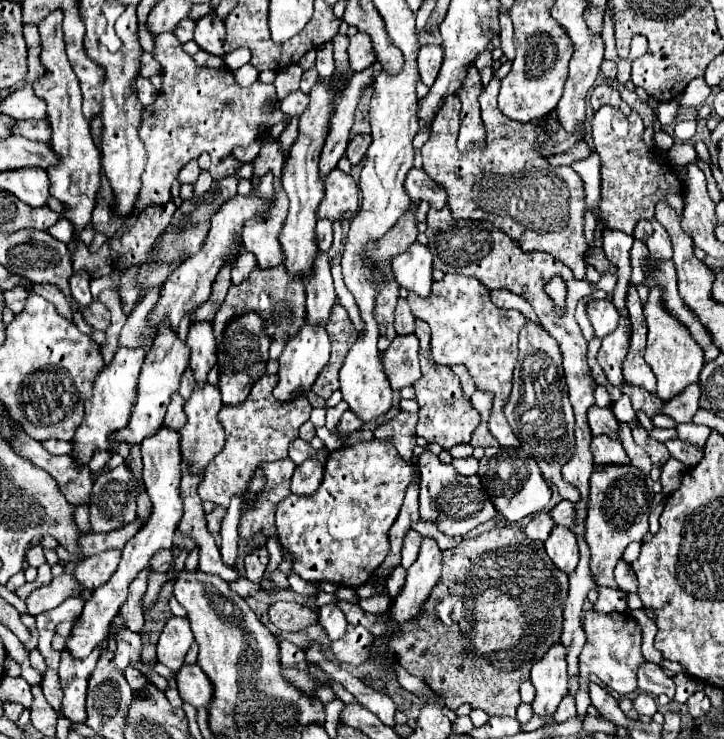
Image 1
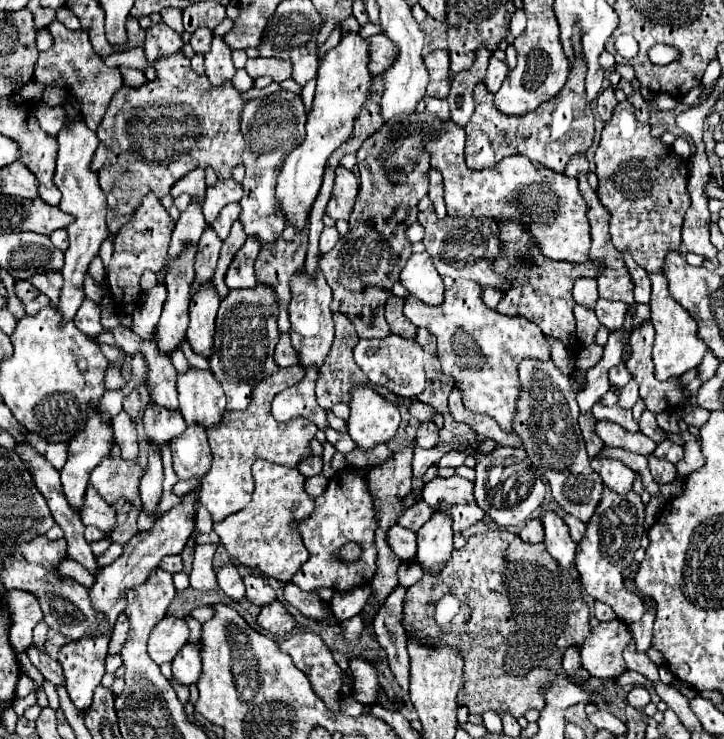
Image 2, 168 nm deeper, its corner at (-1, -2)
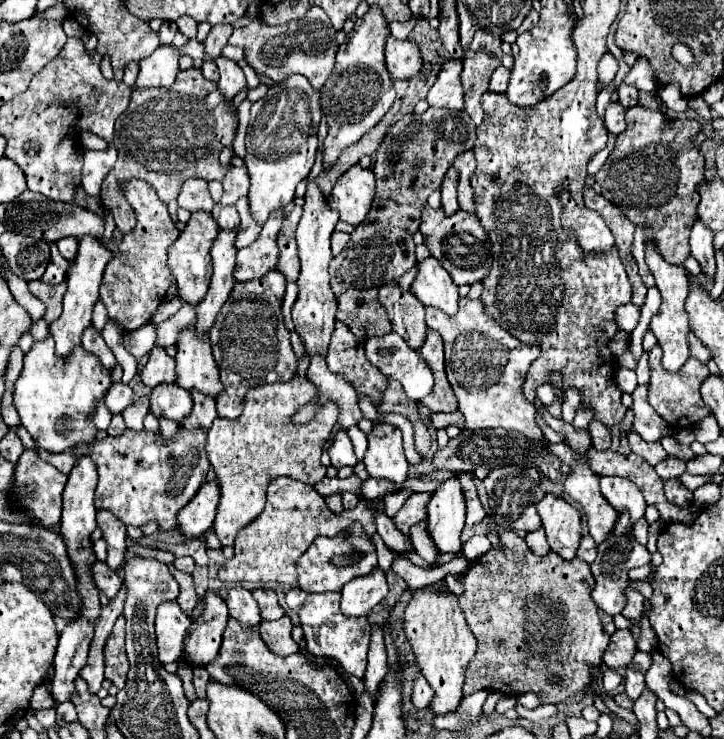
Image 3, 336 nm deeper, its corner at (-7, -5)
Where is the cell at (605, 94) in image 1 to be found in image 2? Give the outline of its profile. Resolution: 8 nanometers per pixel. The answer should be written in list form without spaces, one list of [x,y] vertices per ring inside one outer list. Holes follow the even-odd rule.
[[[607,87],[599,97],[597,97],[597,111],[601,115],[603,121],[609,121],[611,119],[611,113],[613,113],[613,107],[617,105],[617,99],[615,99],[615,93],[611,87]]]

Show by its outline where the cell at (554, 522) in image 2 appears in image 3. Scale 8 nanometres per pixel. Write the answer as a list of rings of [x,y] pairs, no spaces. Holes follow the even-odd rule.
[[[545,494],[537,504],[537,514],[543,522],[551,550],[565,560],[573,560],[583,538],[579,510],[555,494]]]

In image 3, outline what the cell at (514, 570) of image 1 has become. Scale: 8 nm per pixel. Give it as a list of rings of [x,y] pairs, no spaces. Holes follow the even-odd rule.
[[[509,530],[499,532],[499,538],[505,548],[491,548],[489,554],[477,558],[463,574],[465,594],[459,596],[459,602],[469,622],[469,628],[477,638],[475,678],[465,678],[463,694],[469,696],[477,690],[495,690],[505,696],[535,692],[545,704],[561,704],[591,682],[587,664],[601,664],[603,652],[611,638],[603,632],[597,608],[591,600],[595,578],[589,564],[585,564],[585,560],[581,558],[573,558],[569,562],[561,560],[561,556],[555,552],[551,552],[549,556],[535,556],[527,548],[525,538]],[[553,674],[561,676],[561,686],[549,684],[549,678]]]

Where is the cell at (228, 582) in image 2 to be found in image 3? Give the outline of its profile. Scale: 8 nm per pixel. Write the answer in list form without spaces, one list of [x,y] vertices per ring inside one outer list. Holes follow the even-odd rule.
[[[241,586],[231,588],[227,596],[227,606],[229,606],[229,614],[241,624],[241,628],[253,628],[261,624],[257,602],[247,588]]]

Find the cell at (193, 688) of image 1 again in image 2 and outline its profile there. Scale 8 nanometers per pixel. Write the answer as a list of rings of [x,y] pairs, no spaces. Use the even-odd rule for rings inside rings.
[[[187,643],[181,651],[179,657],[173,661],[173,679],[179,685],[191,687],[197,685],[201,677],[201,657],[199,657],[199,647]]]

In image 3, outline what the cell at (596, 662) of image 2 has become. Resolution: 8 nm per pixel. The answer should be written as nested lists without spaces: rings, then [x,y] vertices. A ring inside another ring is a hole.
[[[617,630],[613,636],[611,636],[611,642],[609,642],[609,648],[605,650],[605,656],[603,656],[603,662],[609,666],[609,668],[625,668],[631,658],[635,656],[637,652],[637,646],[635,646],[635,638],[629,630]]]

